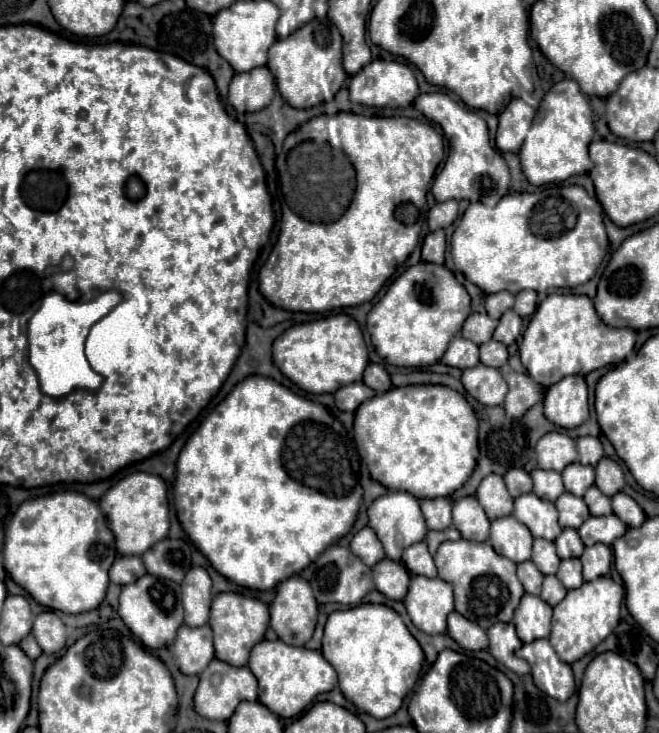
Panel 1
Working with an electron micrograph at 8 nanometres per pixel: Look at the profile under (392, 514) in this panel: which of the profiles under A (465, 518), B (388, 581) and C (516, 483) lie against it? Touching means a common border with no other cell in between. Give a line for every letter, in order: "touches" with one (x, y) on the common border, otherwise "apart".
A: apart
B: touches (393, 559)
C: apart

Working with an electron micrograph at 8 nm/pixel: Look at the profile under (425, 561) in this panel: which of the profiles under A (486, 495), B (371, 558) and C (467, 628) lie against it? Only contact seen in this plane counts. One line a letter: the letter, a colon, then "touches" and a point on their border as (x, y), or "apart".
A: apart
B: apart
C: apart

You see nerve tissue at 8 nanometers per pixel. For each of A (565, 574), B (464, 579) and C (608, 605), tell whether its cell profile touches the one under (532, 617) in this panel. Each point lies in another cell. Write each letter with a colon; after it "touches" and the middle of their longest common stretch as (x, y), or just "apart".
A: apart
B: touches (518, 605)
C: touches (550, 622)

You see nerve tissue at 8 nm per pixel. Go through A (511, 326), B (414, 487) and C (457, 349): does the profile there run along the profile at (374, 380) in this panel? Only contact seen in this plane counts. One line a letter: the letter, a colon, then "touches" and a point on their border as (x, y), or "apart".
A: apart
B: touches (384, 391)
C: apart

